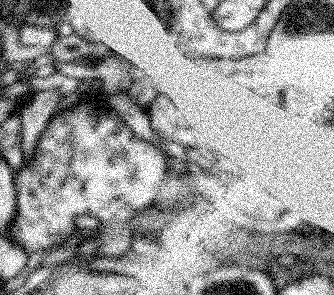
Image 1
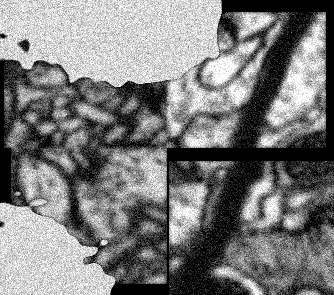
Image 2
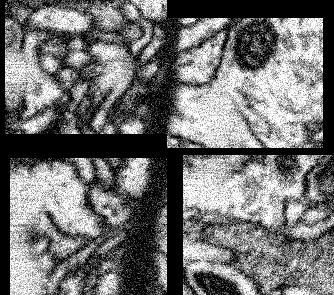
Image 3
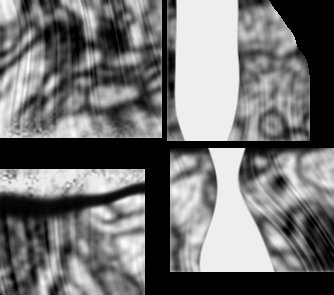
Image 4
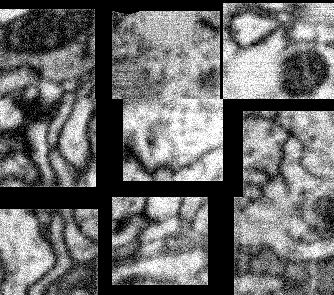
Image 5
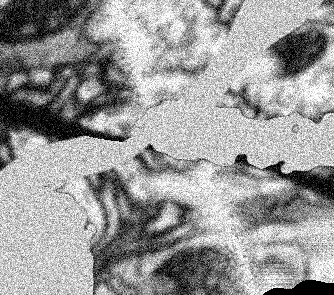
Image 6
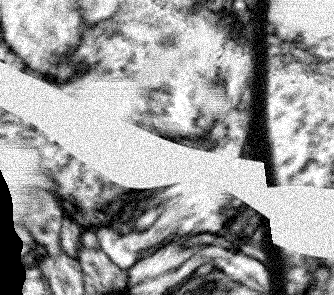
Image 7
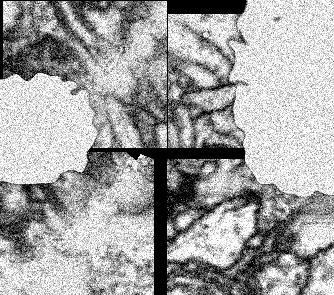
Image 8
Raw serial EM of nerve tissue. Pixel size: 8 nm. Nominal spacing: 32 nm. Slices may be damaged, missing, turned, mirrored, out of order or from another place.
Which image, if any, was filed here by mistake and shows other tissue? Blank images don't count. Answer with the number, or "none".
7

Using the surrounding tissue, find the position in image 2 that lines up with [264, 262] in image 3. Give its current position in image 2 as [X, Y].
[268, 263]

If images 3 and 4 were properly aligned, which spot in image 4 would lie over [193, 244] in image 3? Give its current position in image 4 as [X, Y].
[80, 265]

